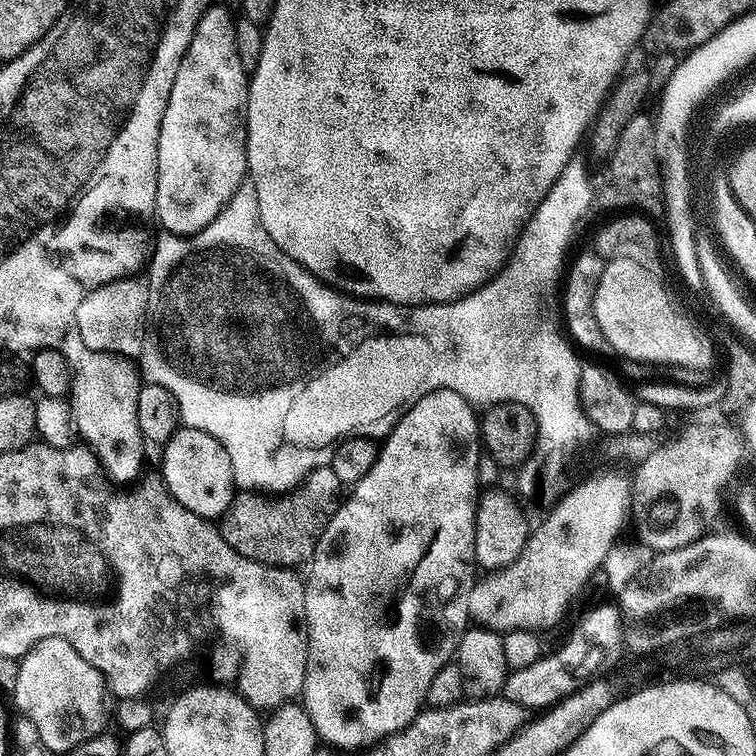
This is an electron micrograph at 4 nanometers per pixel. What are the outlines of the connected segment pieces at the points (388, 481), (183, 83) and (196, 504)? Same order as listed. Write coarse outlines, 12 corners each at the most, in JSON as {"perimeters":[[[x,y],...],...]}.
{"perimeters":[[[426,394],[307,569],[302,707],[420,715],[472,593],[480,421]],[[209,6],[158,134],[155,219],[192,236],[248,176],[249,73]],[[177,427],[162,479],[186,510],[215,521],[232,504],[230,454]]]}

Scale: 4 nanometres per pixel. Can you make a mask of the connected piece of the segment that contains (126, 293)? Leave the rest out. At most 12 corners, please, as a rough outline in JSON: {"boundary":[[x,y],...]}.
{"boundary":[[125,278],[75,312],[84,348],[139,359],[148,285]]}

